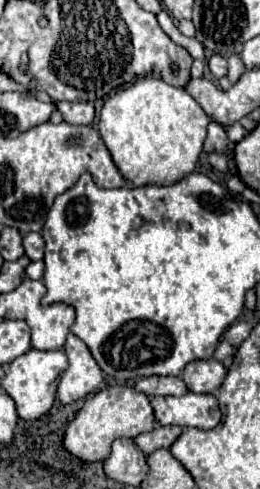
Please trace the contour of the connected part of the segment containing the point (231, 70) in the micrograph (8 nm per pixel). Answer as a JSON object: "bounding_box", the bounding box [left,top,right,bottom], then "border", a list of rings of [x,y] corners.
{"bounding_box":[228,54,244,84],"border":[[[230,54],[228,56],[228,80],[230,80],[230,84],[236,84],[238,82],[238,78],[244,74],[244,64],[242,64],[242,60],[236,56],[236,54]]]}

